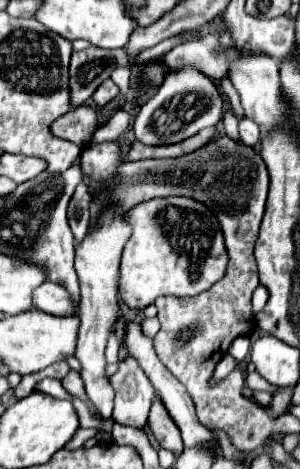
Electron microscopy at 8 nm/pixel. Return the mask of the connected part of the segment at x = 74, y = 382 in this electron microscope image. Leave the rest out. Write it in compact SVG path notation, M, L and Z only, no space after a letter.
M70 369L68 371L68 375L62 379L62 387L70 393L70 395L74 395L74 397L78 397L78 399L82 399L82 401L86 401L90 407L92 407L92 403L84 397L84 383L80 381L80 375L78 375L78 371L74 371L74 369Z

